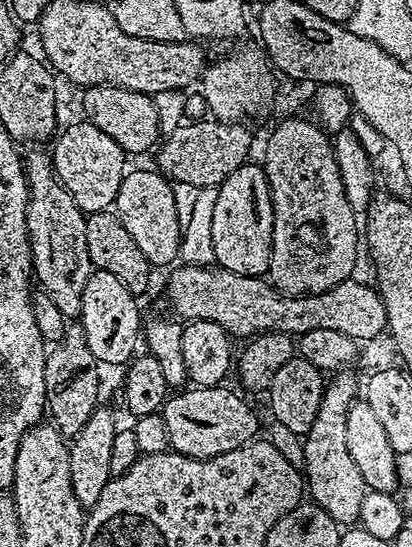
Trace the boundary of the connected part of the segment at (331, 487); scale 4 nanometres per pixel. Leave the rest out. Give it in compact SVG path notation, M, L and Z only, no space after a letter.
M337 373L326 382L325 392L319 401L319 411L315 413L315 425L311 425L309 432L303 436L305 446L305 464L303 475L307 480L307 491L311 494L312 502L323 508L339 525L353 525L361 518L361 509L365 500L367 490L363 476L359 474L359 468L351 458L351 453L347 453L347 413L349 406L358 398L359 379L353 373Z

